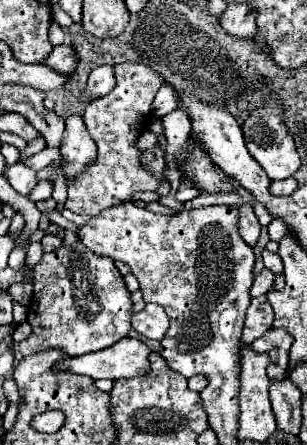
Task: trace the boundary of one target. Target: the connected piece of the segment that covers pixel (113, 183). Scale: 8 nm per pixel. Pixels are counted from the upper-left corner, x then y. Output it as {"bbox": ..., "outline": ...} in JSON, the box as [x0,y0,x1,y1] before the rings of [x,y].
{"bbox":[66,62,164,216],"outline":[[[128,62],[116,64],[114,76],[116,88],[108,96],[94,100],[94,110],[86,110],[82,114],[86,130],[98,146],[98,160],[80,176],[80,180],[68,184],[66,208],[76,214],[98,216],[106,208],[130,202],[136,192],[154,192],[160,186],[160,182],[142,166],[142,150],[136,148],[136,140],[146,128],[146,122],[152,114],[152,100],[158,88],[164,84],[164,78],[146,64]]]}

